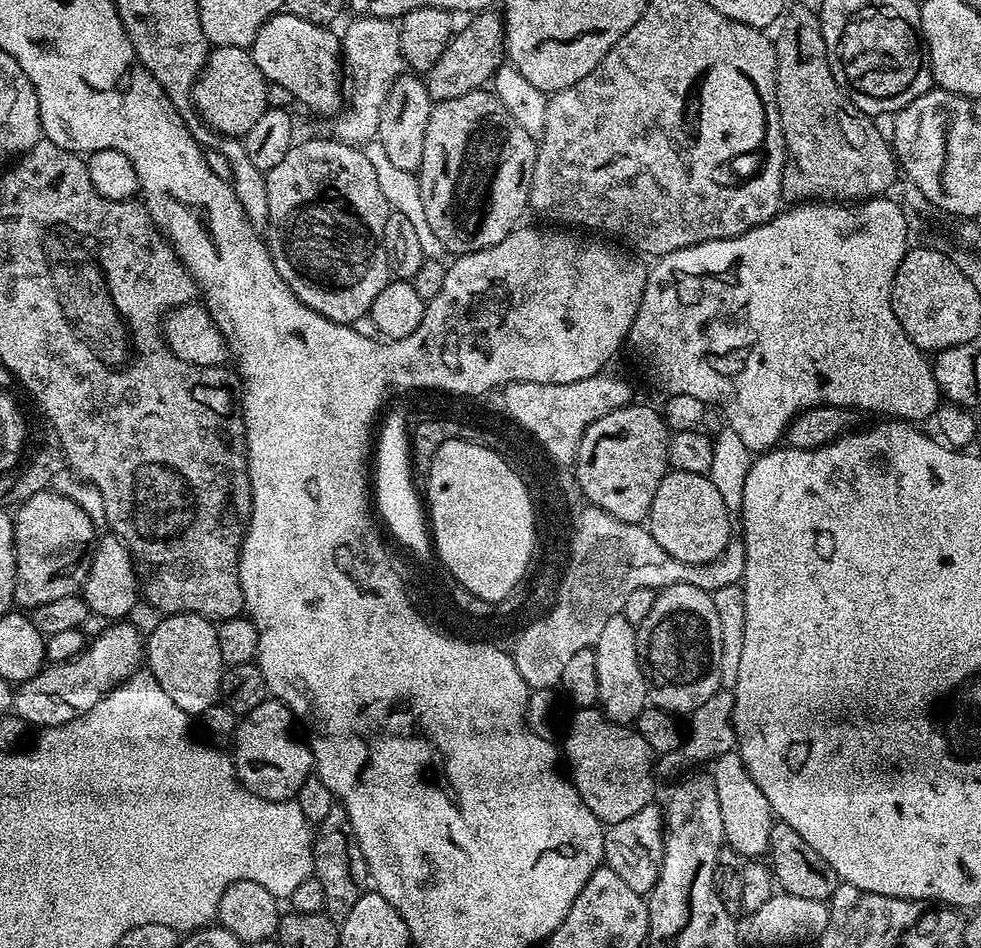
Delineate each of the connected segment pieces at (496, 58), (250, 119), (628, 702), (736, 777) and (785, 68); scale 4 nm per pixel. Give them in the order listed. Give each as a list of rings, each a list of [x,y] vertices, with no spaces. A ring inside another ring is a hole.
[[[485,10],[475,13],[464,29],[453,35],[452,41],[442,50],[442,58],[434,62],[430,74],[423,77],[426,90],[432,101],[462,98],[462,94],[479,92],[484,84],[495,77],[496,72],[505,63],[504,22],[495,11]]]
[[[238,46],[213,47],[209,51],[200,76],[196,80],[194,104],[204,123],[209,128],[226,136],[243,138],[251,126],[254,125],[254,122],[258,121],[258,118],[261,118],[263,112],[269,108],[266,102],[266,90],[268,86],[269,81],[264,79],[262,70],[258,70],[258,66],[254,62],[249,49],[239,48]]]
[[[623,614],[611,616],[598,634],[598,642],[594,646],[598,658],[598,704],[605,716],[615,724],[631,725],[642,714],[642,710],[649,703],[648,680],[644,676],[644,667],[640,664],[636,649],[636,625],[626,622]]]
[[[739,751],[722,754],[711,765],[710,774],[718,790],[718,810],[720,811],[720,831],[725,845],[728,844],[743,858],[760,858],[767,853],[770,832],[774,823],[772,807],[766,802],[766,794],[758,790],[754,778],[746,770]]]
[[[796,4],[785,11],[782,19],[779,21],[778,29],[780,33],[774,36],[776,45],[776,101],[778,102],[778,118],[782,126],[782,134],[784,135],[784,169],[782,170],[782,186],[780,187],[780,195],[788,202],[859,202],[861,200],[870,200],[873,198],[883,197],[892,188],[892,183],[896,180],[896,172],[898,176],[898,163],[896,161],[896,153],[893,152],[892,146],[887,135],[880,133],[880,128],[875,119],[871,116],[864,115],[862,110],[858,110],[854,106],[854,102],[850,102],[850,98],[838,86],[838,82],[834,78],[834,74],[830,70],[830,62],[828,61],[828,51],[826,50],[826,42],[822,38],[822,26],[820,18],[815,7],[807,8],[804,4]]]

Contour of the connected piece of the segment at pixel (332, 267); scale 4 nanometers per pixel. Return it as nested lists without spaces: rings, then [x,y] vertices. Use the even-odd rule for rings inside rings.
[[[327,139],[293,143],[286,158],[266,174],[270,205],[266,243],[278,274],[282,274],[286,286],[294,290],[301,302],[330,318],[330,322],[355,325],[358,318],[371,313],[374,298],[382,294],[390,279],[384,245],[384,227],[390,209],[363,147]]]

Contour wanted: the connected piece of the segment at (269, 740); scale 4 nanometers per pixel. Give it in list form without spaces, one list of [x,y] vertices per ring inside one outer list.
[[[266,699],[262,706],[254,706],[254,710],[239,717],[235,744],[236,749],[231,749],[230,755],[236,765],[236,778],[242,787],[263,800],[293,799],[298,794],[298,786],[313,775],[312,752],[298,735],[292,711],[281,700]]]

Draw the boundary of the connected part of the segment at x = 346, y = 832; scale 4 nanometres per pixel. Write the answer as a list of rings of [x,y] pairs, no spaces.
[[[334,806],[320,824],[315,825],[312,837],[312,857],[314,879],[326,890],[325,911],[336,923],[343,923],[346,914],[353,909],[355,902],[362,895],[360,883],[365,883],[368,867],[364,861],[362,850],[356,841],[354,830],[350,826],[350,818],[346,810]]]

